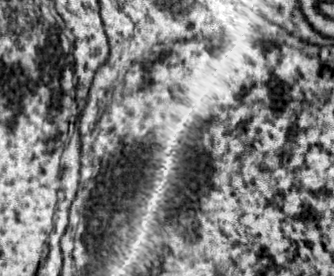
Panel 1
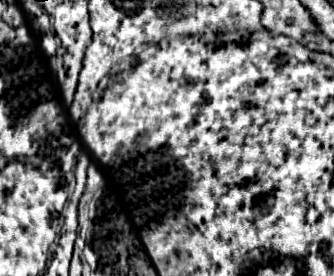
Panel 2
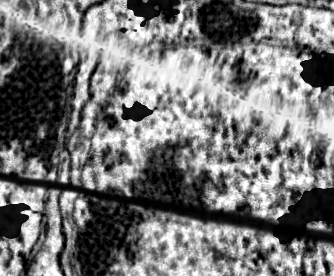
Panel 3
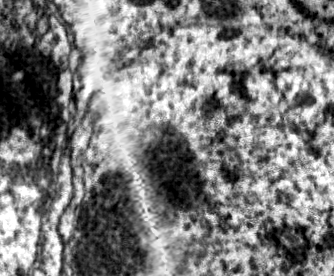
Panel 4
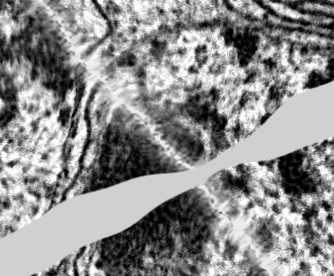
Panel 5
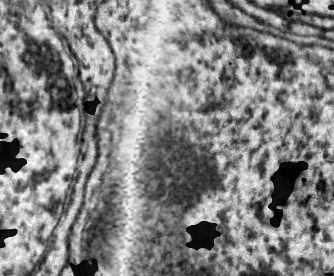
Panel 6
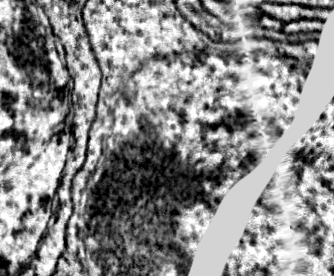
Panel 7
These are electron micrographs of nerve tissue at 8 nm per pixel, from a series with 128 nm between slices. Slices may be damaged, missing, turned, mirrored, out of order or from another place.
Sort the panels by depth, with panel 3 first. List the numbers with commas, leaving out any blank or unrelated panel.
3, 4, 2, 1, 5, 6, 7

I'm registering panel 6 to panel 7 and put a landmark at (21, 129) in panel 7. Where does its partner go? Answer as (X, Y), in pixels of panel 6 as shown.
(27, 135)

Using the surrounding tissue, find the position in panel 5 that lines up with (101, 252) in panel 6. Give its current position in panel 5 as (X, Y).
(114, 272)

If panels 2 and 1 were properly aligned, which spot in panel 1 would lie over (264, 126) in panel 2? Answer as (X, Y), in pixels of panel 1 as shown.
(275, 116)

